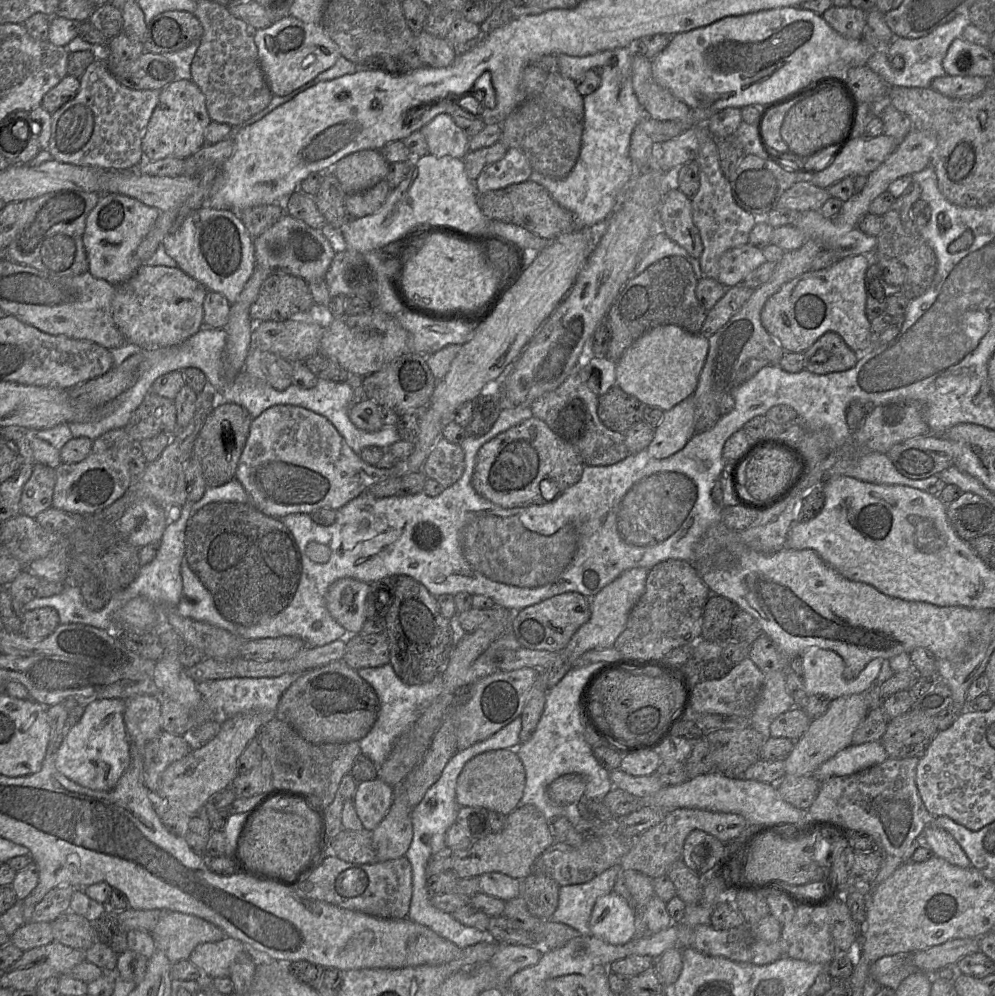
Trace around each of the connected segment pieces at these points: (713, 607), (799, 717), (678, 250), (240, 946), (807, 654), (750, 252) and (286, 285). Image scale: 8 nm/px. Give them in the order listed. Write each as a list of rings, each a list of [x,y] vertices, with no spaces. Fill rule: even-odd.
[[[711,593],[703,610],[701,638],[719,643],[731,641],[731,623],[737,609],[728,598]]]
[[[794,706],[775,718],[768,727],[768,735],[797,741],[809,728],[811,718],[803,708]]]
[[[658,225],[652,237],[647,241],[647,251],[644,254],[644,257],[635,267],[624,284],[636,277],[647,267],[668,256],[684,257],[692,265],[697,280],[699,281],[699,279],[702,278],[703,274],[699,259],[692,257],[685,249],[671,240],[662,230],[660,230]]]
[[[225,937],[217,942],[197,945],[191,952],[188,961],[206,977],[211,979],[228,977],[231,965],[245,951],[246,946],[242,942]]]
[[[810,647],[802,652],[801,657],[803,659],[802,679],[807,695],[823,694],[830,699],[859,694],[870,690],[876,684],[884,661],[882,658],[871,660],[855,678],[849,680],[846,679],[843,674],[845,663],[842,657],[832,650]]]
[[[749,243],[729,249],[719,259],[717,280],[726,288],[739,285],[765,262],[762,249]]]
[[[271,273],[250,307],[250,317],[255,324],[287,319],[320,320],[310,313],[313,304],[308,282],[304,279],[289,273]]]

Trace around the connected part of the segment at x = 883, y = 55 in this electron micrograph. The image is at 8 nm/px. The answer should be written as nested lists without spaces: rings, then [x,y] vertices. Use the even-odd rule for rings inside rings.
[[[965,11],[925,36],[919,38],[895,37],[886,50],[878,50],[868,59],[866,65],[892,87],[930,87],[934,78],[946,75],[942,62],[947,50],[954,39],[962,36],[964,28],[969,24],[969,11]],[[895,55],[901,55],[904,59],[904,66],[900,70],[891,66],[891,59]]]

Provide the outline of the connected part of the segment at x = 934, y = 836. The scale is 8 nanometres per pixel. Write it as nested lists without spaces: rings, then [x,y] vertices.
[[[932,824],[925,827],[922,835],[926,844],[936,856],[962,868],[971,867],[971,861],[957,841],[944,829]]]

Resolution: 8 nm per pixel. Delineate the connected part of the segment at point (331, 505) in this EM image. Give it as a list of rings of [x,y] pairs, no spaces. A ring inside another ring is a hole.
[[[278,404],[252,419],[234,478],[242,484],[251,504],[271,517],[310,514],[319,508],[337,510],[377,482],[422,471],[426,458],[442,438],[442,431],[440,414],[424,408],[412,454],[391,468],[378,468],[364,462],[324,416],[300,406]]]

